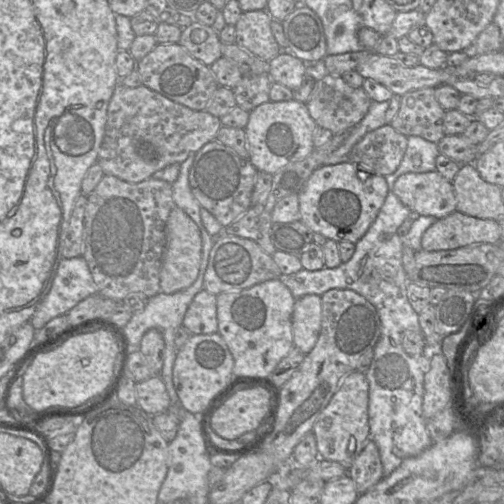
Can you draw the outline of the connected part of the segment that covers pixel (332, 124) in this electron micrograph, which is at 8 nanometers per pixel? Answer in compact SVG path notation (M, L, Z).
M328 74L316 82L306 105L317 127L330 130L335 135L359 123L367 114L371 104L371 98L362 87L352 87L343 77Z

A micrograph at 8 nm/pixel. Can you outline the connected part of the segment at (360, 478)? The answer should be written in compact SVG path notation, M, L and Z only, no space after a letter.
M368 440L348 470L359 494L363 494L378 484L383 478L380 453L374 441Z

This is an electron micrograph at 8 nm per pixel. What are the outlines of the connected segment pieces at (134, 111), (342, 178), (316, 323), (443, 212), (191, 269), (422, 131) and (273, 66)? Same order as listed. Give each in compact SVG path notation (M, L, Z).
M118 83L109 101L97 163L106 175L140 183L155 172L181 164L190 154L196 154L205 144L216 140L221 127L220 118L206 110L195 111L175 103L143 84L129 88Z
M356 163L323 165L311 174L299 194L300 221L327 239L356 244L376 219L387 194L385 177L372 174Z
M308 294L296 299L292 313L294 347L305 355L315 346L322 324L321 296Z
M437 171L401 175L394 184L394 194L414 216L441 219L456 211L452 182Z
M174 206L166 222L165 251L160 269L160 291L173 294L191 286L197 279L202 258L202 238L196 223Z
M422 88L401 96L400 108L391 122L399 133L438 144L445 137L445 110L435 97L435 88Z
M281 51L269 61L269 77L274 83L279 83L294 90L301 86L306 73L306 63L288 51Z

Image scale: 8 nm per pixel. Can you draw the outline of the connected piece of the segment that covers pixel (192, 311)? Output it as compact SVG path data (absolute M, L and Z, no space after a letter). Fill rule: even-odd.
M202 289L189 305L182 325L192 335L218 332L217 295Z

